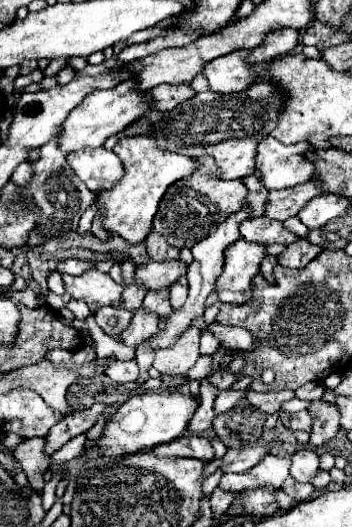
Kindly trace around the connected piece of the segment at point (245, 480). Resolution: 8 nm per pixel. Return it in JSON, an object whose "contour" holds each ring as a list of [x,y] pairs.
{"contour":[[[265,455],[261,463],[257,463],[245,473],[225,473],[221,477],[219,487],[223,491],[245,491],[261,485],[281,487],[287,477],[289,477],[289,459],[277,455]]]}

